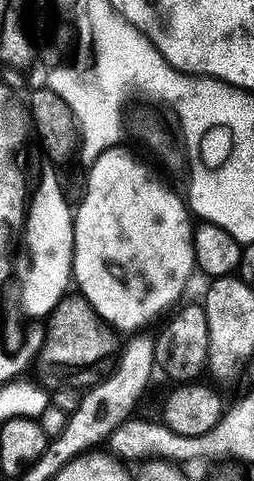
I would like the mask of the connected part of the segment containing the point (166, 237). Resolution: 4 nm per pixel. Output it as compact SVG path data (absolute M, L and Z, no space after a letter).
M112 145L104 151L92 163L92 168L88 171L88 184L84 187L84 196L80 199L80 208L77 206L74 211L72 228L74 229L74 253L72 254L72 277L79 294L89 302L90 306L96 310L100 318L115 328L117 332L136 333L145 328L155 315L160 315L164 310L167 312L173 306L172 302L184 291L184 286L188 283L188 278L196 271L196 258L194 257L194 247L192 245L192 229L194 226L193 216L186 206L185 200L180 199L147 167L144 163L139 163L128 151L123 151L123 146Z

